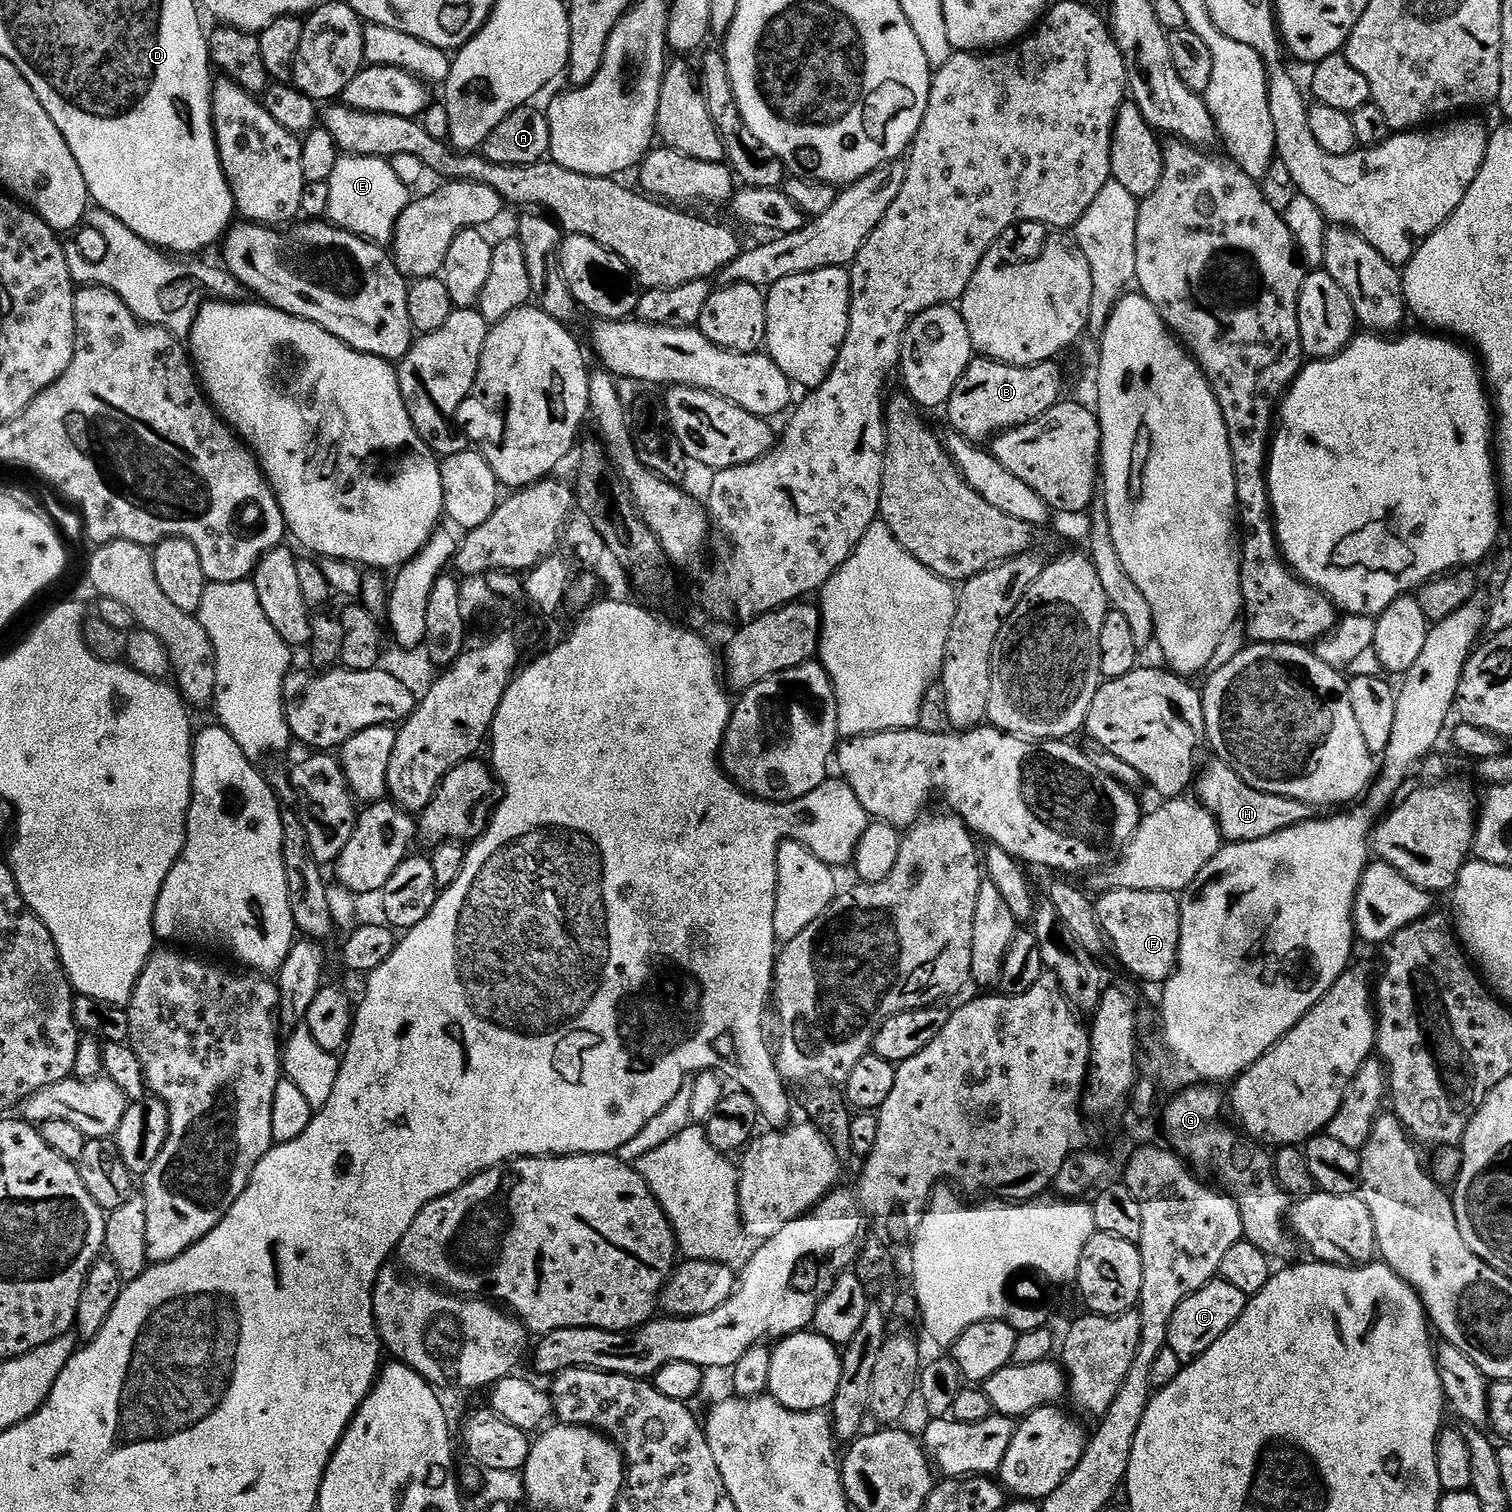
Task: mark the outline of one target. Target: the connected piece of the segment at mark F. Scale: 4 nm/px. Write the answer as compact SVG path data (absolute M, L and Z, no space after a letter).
M1110 888L1099 893L1094 900L1096 921L1104 931L1104 939L1110 945L1110 952L1120 959L1120 964L1132 976L1145 980L1148 984L1163 985L1176 971L1176 959L1180 953L1180 901L1175 892L1159 892L1158 890L1126 890Z

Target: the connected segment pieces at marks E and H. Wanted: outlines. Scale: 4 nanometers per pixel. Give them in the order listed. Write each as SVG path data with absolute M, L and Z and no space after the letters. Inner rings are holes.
M341 155L327 180L326 189L327 219L337 228L360 236L371 244L388 246L393 243L396 223L410 203L410 188L398 179L394 166L385 157Z
M1212 758L1207 764L1208 761L1194 781L1194 793L1196 792L1197 796L1195 799L1215 817L1221 837L1225 841L1234 844L1254 842L1278 830L1298 826L1298 822L1313 819L1313 805L1303 804L1294 798L1271 796L1262 790L1254 790L1229 764L1225 764L1223 759Z

